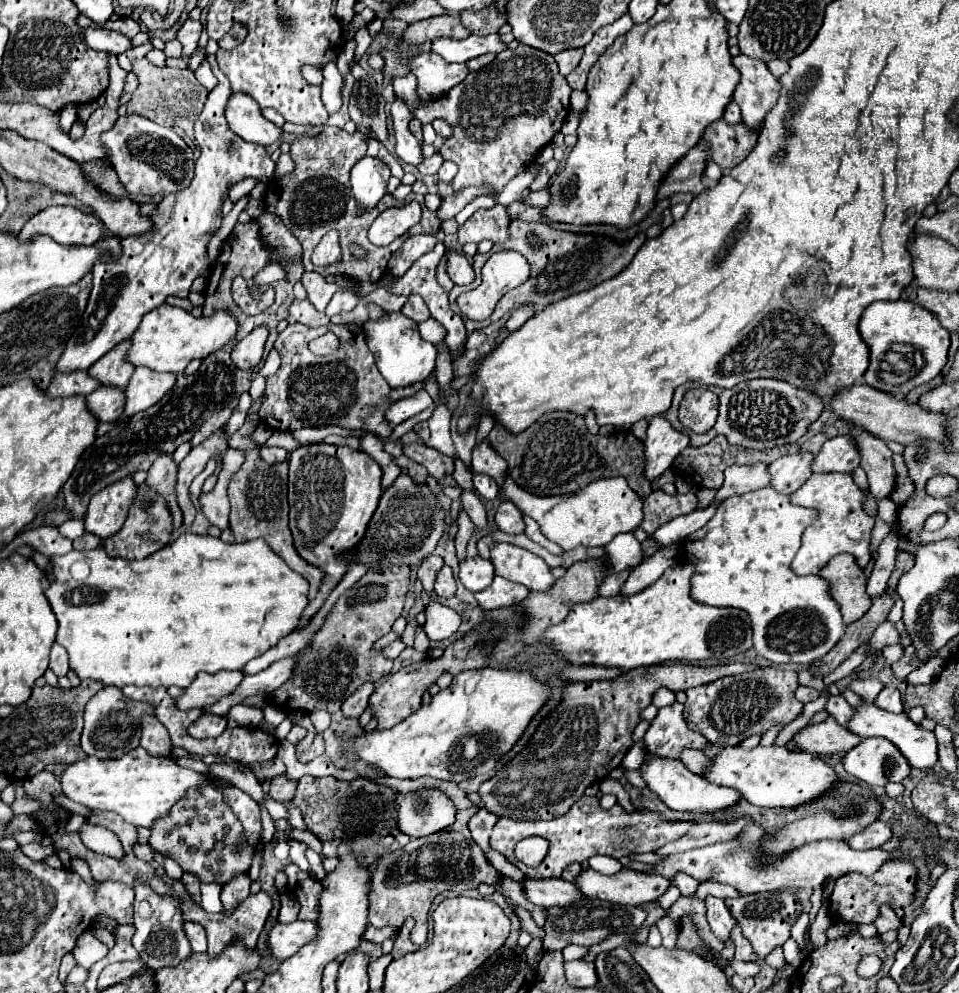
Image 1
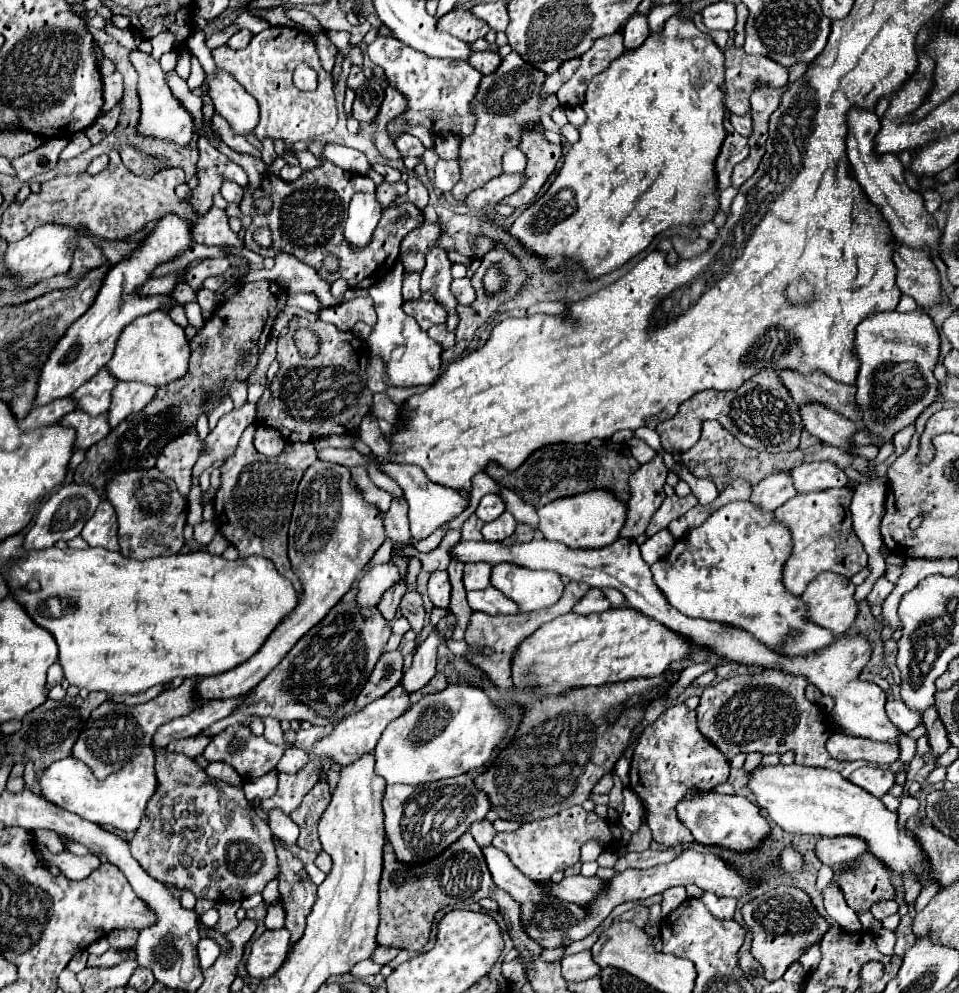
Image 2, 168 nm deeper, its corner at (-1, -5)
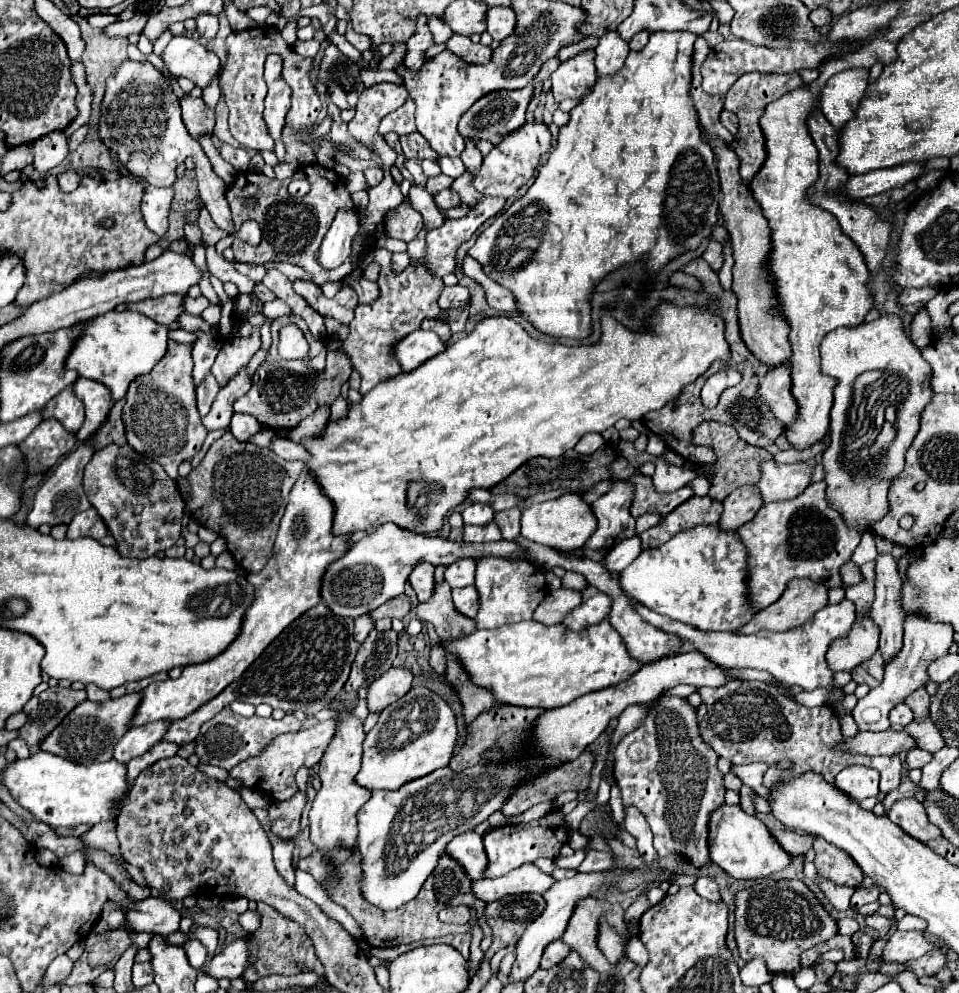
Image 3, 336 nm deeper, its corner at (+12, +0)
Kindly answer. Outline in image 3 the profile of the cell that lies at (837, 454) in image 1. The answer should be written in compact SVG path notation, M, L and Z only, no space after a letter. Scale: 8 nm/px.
M766 461L762 463L762 477L758 479L756 487L760 489L762 501L784 501L790 497L800 495L810 483L812 467L808 463L776 463Z

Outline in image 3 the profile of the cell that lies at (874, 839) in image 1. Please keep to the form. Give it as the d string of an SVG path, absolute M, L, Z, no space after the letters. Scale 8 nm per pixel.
M770 829L770 833L774 835L776 843L780 843L784 851L790 853L792 857L804 855L808 849L812 849L812 841L814 841L812 835L800 835L790 829Z

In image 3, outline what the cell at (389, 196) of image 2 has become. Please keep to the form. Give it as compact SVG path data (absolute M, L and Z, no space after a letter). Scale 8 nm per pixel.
M360 171L350 173L350 175L348 175L348 179L346 179L346 189L348 189L350 193L354 193L354 191L364 191L364 189L366 189L364 173L360 173Z

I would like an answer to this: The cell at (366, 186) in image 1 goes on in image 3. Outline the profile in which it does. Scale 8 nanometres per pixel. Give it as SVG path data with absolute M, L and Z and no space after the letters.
M354 209L348 211L338 211L330 231L322 239L320 253L318 253L318 263L324 269L336 269L344 263L344 259L350 257L352 253L352 241L358 231L358 215Z

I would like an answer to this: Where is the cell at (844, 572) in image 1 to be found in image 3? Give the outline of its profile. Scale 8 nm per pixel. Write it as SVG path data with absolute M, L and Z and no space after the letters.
M794 579L788 583L788 589L782 593L782 597L758 611L758 615L742 627L738 633L756 633L760 629L770 631L788 631L796 629L812 615L822 609L828 603L828 589L820 583L814 583L810 579Z

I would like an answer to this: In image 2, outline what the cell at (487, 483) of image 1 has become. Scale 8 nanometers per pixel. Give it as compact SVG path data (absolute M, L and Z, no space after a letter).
M485 494L477 506L477 516L483 522L491 522L495 518L499 518L505 512L505 504L501 500L499 494Z

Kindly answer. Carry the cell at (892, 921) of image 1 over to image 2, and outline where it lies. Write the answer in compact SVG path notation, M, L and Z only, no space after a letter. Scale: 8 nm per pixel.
M887 900L887 902L877 902L875 906L871 906L871 914L873 918L877 918L879 922L883 922L887 916L895 914L897 912L897 902L895 900Z

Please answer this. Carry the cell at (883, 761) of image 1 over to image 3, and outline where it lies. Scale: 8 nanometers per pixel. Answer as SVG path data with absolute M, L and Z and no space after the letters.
M852 765L852 767L846 767L844 771L840 771L836 775L834 785L842 793L846 793L850 799L860 803L866 797L878 795L878 781L880 781L878 771L874 771L870 767Z

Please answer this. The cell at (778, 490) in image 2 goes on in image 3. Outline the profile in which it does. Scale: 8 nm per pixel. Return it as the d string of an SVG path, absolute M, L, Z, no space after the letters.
M744 485L734 489L724 501L722 501L722 517L720 517L720 531L736 531L744 523L748 523L756 511L762 507L762 499L758 495L756 485Z

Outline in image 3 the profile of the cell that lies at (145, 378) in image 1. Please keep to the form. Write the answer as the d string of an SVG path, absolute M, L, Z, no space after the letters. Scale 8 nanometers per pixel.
M78 377L74 381L72 391L84 403L84 411L86 411L86 419L76 433L76 439L84 443L94 433L94 429L98 429L100 423L106 419L108 411L112 409L112 397L102 383L84 377Z

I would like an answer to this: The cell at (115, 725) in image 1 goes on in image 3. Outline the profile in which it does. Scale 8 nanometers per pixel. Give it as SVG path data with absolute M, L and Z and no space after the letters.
M140 693L124 695L124 697L118 697L118 699L108 699L108 701L102 701L102 703L82 701L42 741L42 749L52 753L52 755L58 755L58 757L70 759L74 763L80 763L80 765L110 761L114 743L128 731L128 721L132 719L134 707L138 707L138 703L140 703Z

